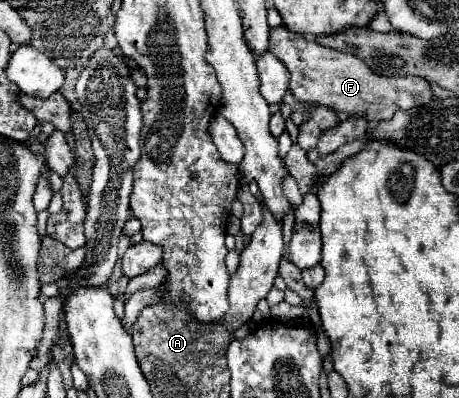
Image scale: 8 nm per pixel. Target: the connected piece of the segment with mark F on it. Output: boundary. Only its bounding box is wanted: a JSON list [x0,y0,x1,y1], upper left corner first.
[270,25,432,123]

